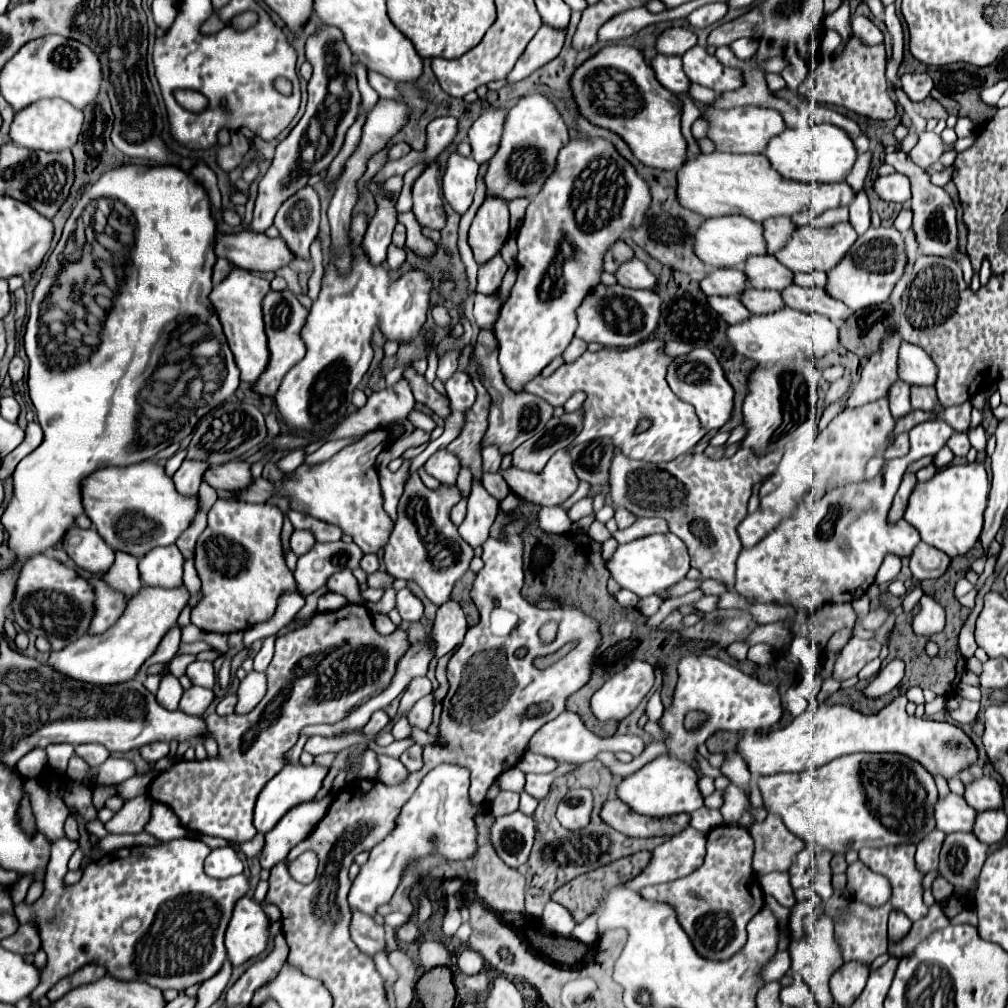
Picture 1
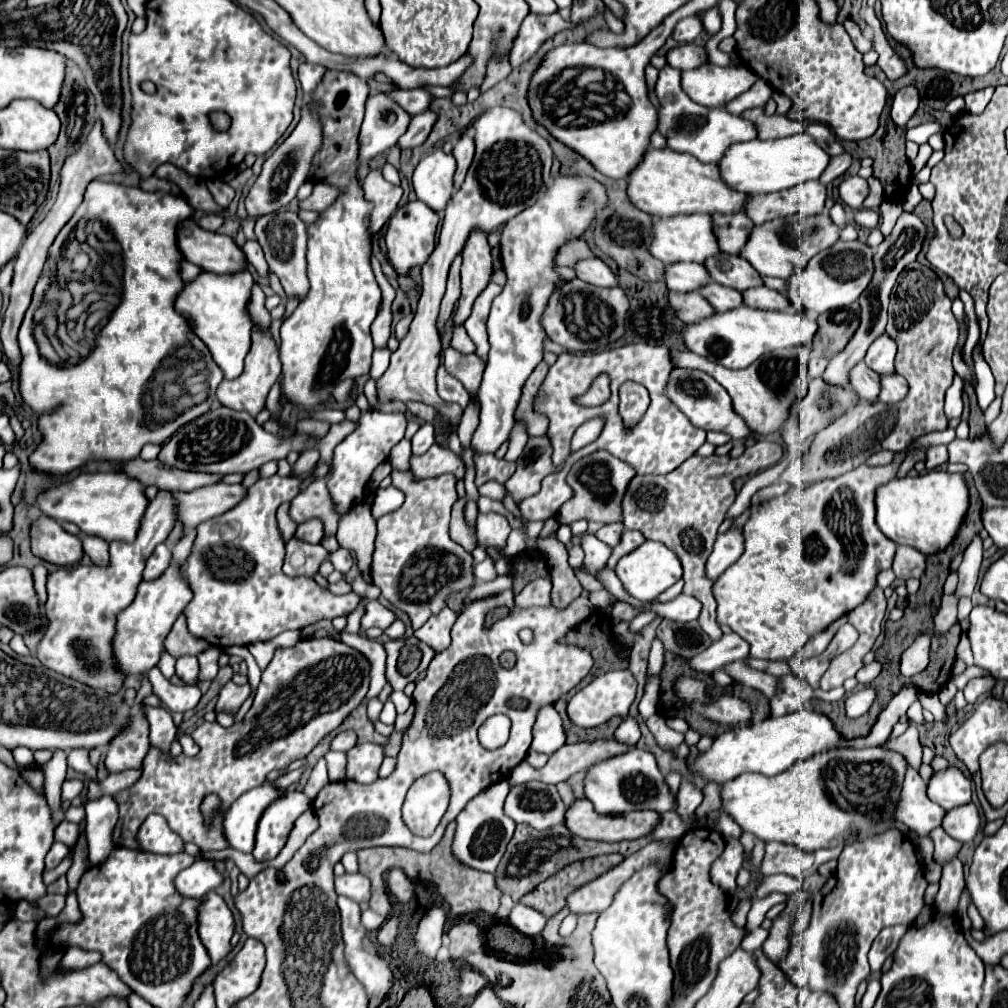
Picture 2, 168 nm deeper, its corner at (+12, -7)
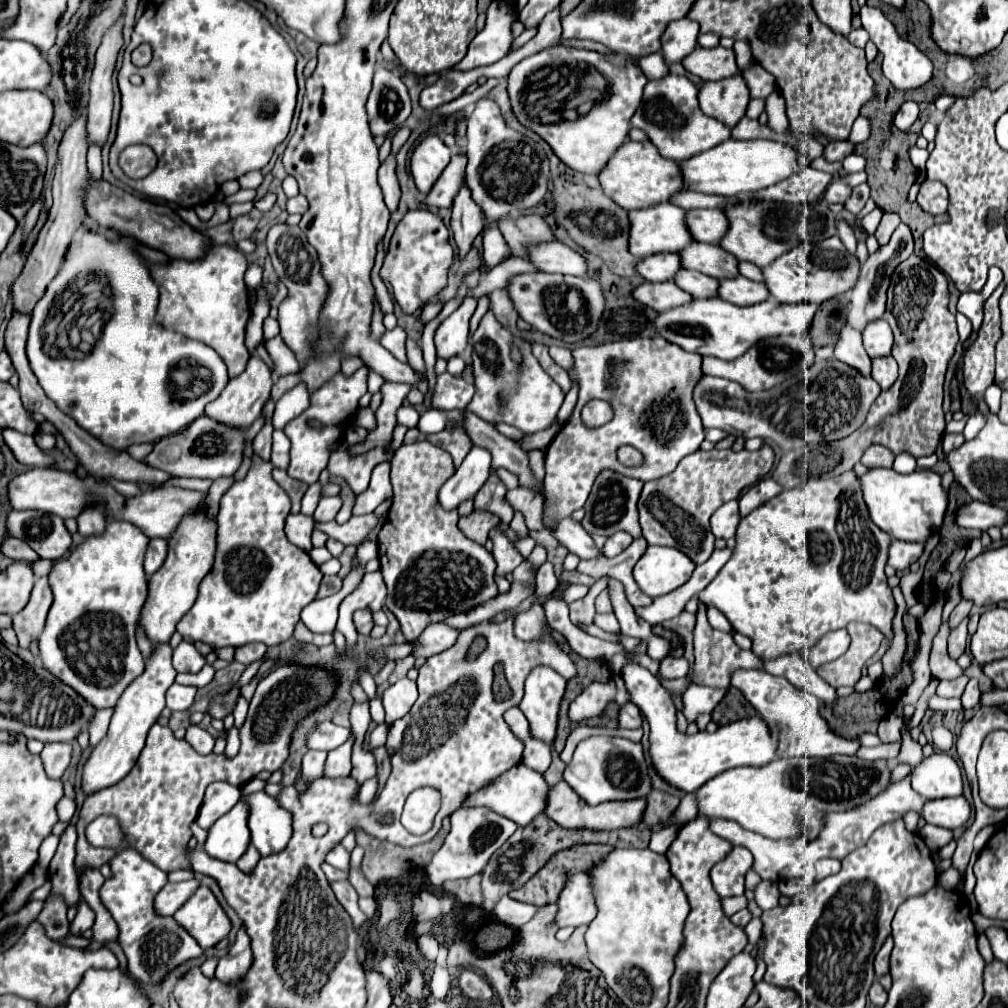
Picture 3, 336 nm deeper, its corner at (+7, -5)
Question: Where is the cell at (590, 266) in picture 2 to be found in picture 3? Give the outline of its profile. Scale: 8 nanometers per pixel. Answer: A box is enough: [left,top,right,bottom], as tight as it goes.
[529,242,589,276]

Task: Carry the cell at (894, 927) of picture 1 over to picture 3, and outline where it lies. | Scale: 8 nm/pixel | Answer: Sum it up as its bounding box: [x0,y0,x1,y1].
[873,936,893,976]

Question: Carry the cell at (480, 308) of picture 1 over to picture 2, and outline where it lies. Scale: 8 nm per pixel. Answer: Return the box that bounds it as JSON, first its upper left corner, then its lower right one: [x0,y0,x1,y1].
[450,326,474,354]

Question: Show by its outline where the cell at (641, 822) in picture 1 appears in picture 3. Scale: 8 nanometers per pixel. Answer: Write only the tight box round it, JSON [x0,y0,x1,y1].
[547,782,647,830]

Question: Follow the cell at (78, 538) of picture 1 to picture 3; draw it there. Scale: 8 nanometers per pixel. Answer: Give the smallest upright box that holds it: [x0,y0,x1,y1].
[7,510,73,560]

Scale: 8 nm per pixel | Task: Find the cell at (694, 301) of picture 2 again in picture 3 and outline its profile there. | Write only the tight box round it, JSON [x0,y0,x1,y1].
[633,282,693,312]

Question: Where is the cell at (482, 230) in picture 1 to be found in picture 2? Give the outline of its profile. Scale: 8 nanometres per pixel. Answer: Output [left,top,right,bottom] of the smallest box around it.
[452,232,492,328]

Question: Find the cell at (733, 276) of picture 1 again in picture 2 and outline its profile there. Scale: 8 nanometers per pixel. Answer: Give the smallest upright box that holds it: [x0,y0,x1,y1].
[664,262,710,292]

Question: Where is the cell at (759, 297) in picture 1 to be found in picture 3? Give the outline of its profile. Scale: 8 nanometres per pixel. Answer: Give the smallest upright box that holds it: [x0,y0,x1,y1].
[675,270,719,298]

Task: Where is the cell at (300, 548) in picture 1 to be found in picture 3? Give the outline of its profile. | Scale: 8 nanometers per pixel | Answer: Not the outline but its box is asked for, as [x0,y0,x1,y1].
[313,496,341,524]

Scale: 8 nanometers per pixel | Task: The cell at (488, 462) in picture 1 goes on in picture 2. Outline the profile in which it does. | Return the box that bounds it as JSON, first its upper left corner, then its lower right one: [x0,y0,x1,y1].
[478,482,504,500]

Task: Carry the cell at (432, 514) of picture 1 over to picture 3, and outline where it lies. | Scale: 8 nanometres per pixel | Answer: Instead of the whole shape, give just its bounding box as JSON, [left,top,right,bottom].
[379,442,497,640]

